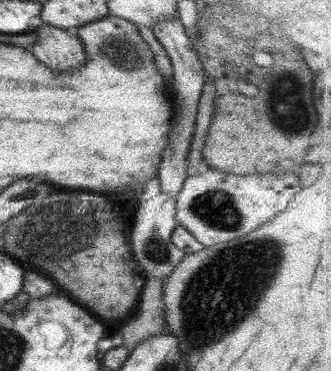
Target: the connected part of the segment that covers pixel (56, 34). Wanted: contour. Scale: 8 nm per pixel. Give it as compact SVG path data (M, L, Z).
M47 24L32 31L38 36L32 46L34 58L38 58L38 62L42 62L46 68L54 72L64 72L64 70L80 68L86 64L84 46L75 37L74 31L54 28Z

